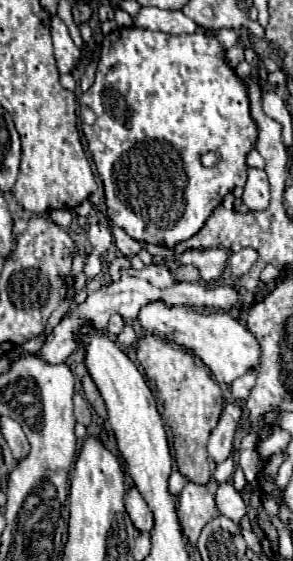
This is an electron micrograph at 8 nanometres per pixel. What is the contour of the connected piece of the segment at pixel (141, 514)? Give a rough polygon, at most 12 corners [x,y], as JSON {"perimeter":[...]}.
{"perimeter":[[135,487],[127,493],[127,509],[139,531],[153,529],[153,513]]}

